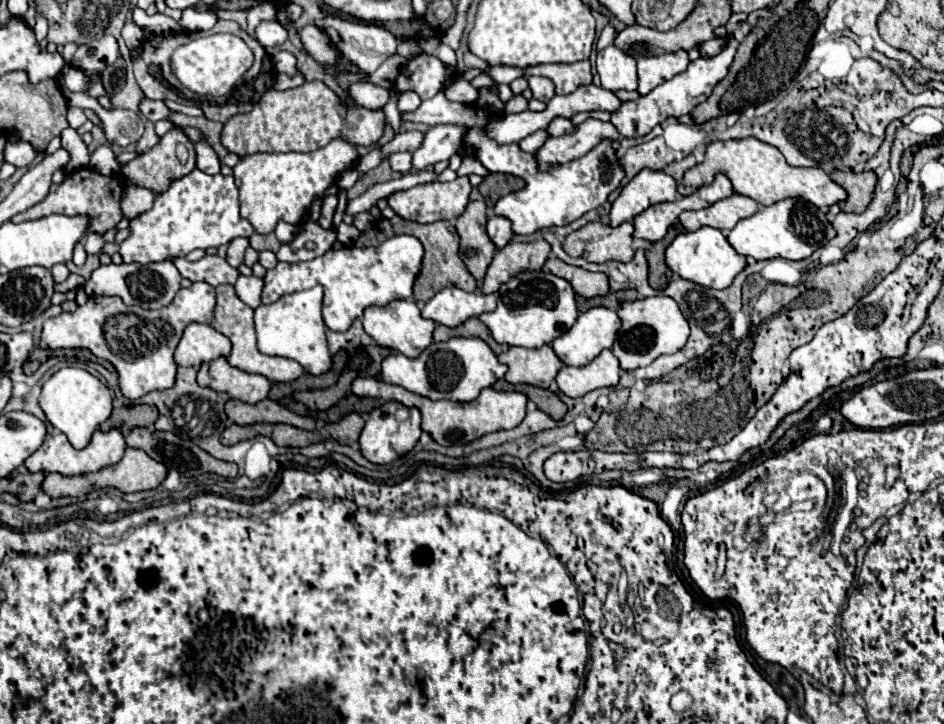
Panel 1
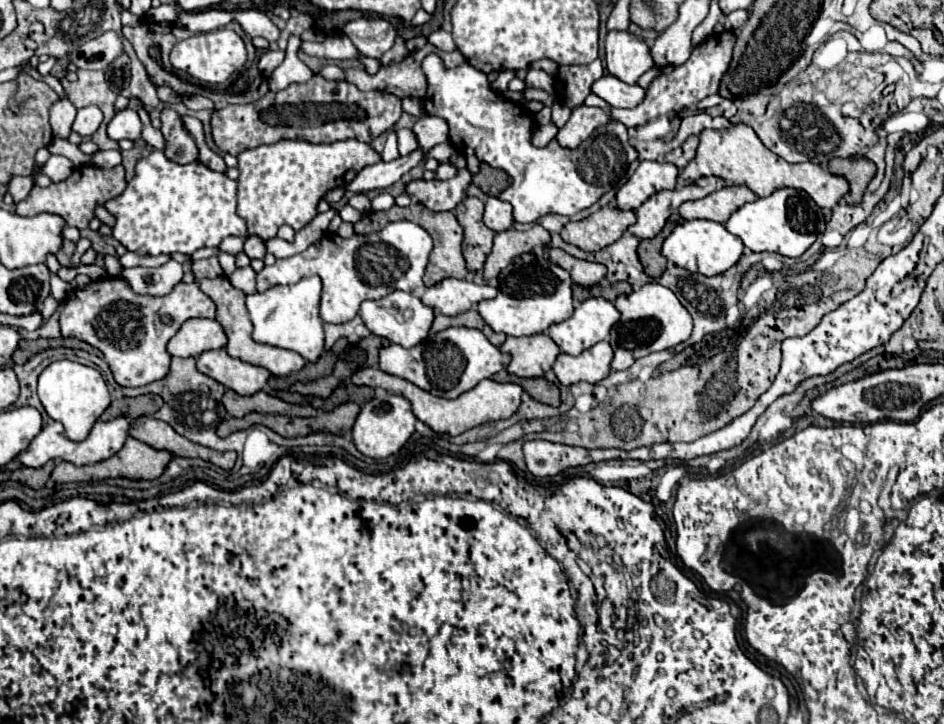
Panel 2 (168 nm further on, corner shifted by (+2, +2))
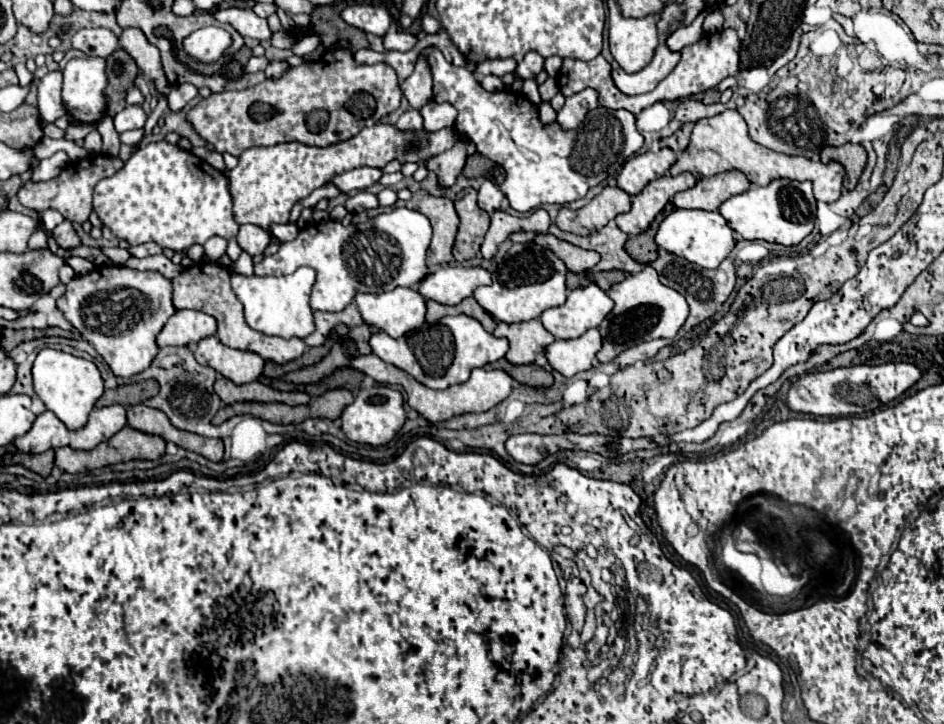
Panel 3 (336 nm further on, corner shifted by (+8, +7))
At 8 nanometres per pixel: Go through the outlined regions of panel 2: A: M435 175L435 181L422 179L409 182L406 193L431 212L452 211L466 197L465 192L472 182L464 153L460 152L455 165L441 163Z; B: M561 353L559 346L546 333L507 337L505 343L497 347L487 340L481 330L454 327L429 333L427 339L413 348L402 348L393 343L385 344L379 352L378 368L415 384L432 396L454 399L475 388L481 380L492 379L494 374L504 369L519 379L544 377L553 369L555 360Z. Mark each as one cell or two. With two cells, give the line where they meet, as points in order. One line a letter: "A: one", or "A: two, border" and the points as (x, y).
A: two, border (455, 165), (458, 171), (453, 177), (435, 180)
B: two, border (500, 347), (510, 357), (506, 369)

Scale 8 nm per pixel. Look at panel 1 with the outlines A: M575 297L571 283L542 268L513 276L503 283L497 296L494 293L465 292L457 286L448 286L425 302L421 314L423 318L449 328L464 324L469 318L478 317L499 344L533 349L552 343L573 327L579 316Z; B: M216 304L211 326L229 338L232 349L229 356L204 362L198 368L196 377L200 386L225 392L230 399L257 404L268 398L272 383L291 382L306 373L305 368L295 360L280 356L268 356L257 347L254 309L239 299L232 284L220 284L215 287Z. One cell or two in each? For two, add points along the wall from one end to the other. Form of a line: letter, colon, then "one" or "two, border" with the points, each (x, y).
A: two, border (497, 296), (496, 305), (492, 310), (484, 311), (478, 317)
B: two, border (226, 356), (226, 360), (230, 364), (251, 373), (260, 373), (271, 383)

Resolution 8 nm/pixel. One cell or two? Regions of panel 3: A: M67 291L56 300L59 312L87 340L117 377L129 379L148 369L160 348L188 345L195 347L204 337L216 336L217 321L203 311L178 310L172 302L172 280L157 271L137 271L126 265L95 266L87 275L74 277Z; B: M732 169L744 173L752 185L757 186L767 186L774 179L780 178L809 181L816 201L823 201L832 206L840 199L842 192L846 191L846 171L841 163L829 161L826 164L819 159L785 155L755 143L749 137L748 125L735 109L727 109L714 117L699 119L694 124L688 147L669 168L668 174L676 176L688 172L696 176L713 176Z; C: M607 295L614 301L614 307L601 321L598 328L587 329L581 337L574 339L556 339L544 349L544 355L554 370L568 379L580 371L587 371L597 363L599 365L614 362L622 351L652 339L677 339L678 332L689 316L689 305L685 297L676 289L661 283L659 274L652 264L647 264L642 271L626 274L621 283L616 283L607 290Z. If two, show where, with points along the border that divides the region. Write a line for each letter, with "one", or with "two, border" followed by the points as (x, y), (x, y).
A: two, border (177, 309), (156, 335), (155, 342), (159, 348)
B: one
C: two, border (598, 328), (601, 345), (596, 352), (596, 360)

